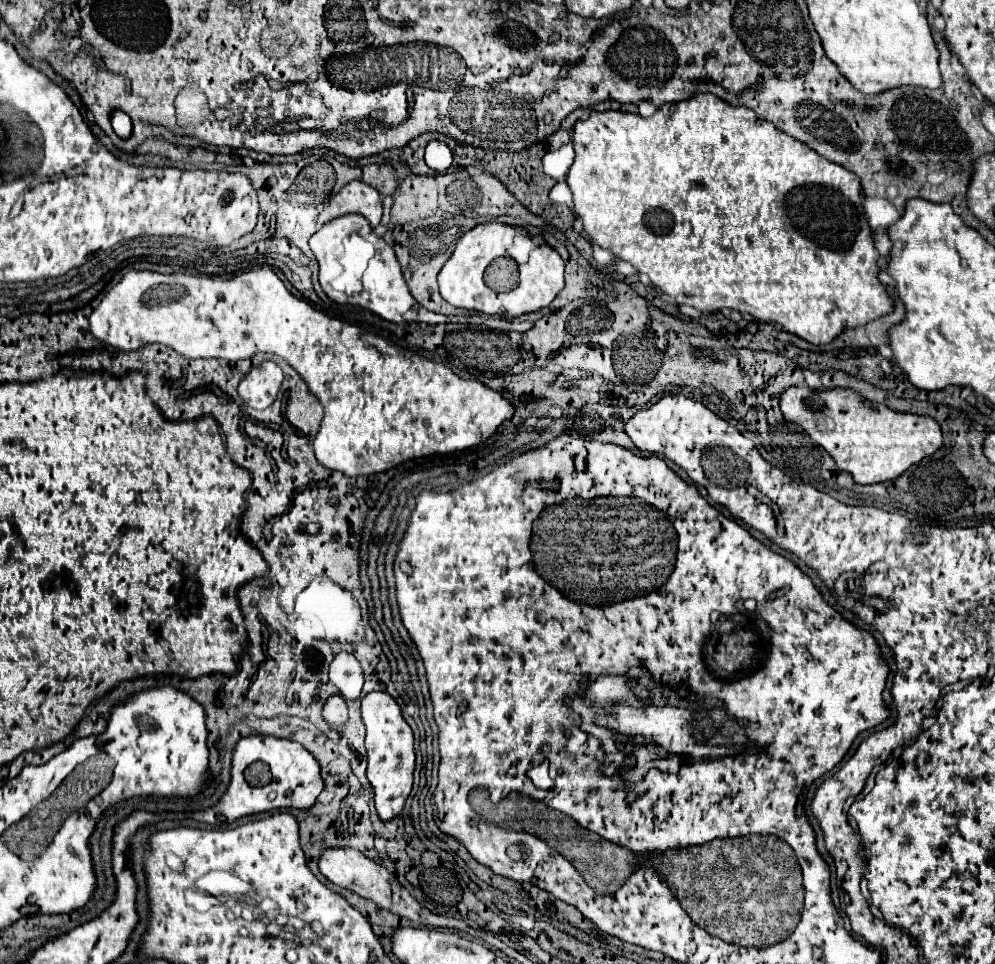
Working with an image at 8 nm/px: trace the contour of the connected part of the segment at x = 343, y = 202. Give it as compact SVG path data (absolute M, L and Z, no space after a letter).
M353 180L353 182L345 184L331 198L331 202L319 214L317 222L321 226L321 224L325 224L337 216L343 216L343 214L361 214L375 228L381 222L381 214L383 214L379 192L361 180Z

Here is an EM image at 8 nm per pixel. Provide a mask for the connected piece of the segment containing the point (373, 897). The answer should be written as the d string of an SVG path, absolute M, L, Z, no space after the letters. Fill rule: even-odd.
M341 846L341 848L325 848L317 860L319 872L331 880L333 884L347 888L371 902L375 902L379 908L389 910L401 918L409 918L413 922L423 922L421 920L421 904L397 882L397 878L387 872L383 866L379 866L377 862L369 860L367 856L363 856L359 850L349 848L349 846Z

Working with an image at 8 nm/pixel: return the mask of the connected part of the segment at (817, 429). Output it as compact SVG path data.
M793 386L781 394L781 410L789 422L799 424L827 450L839 470L851 474L861 486L897 480L913 464L919 464L943 446L941 428L933 418L893 412L885 404L869 402L847 388L811 390Z

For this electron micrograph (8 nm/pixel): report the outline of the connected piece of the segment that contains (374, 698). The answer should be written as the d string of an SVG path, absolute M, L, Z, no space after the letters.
M369 692L361 698L361 718L367 728L365 748L367 748L367 780L375 794L375 808L381 820L391 820L397 816L405 798L411 792L415 752L413 752L413 732L401 716L401 708L387 692Z

